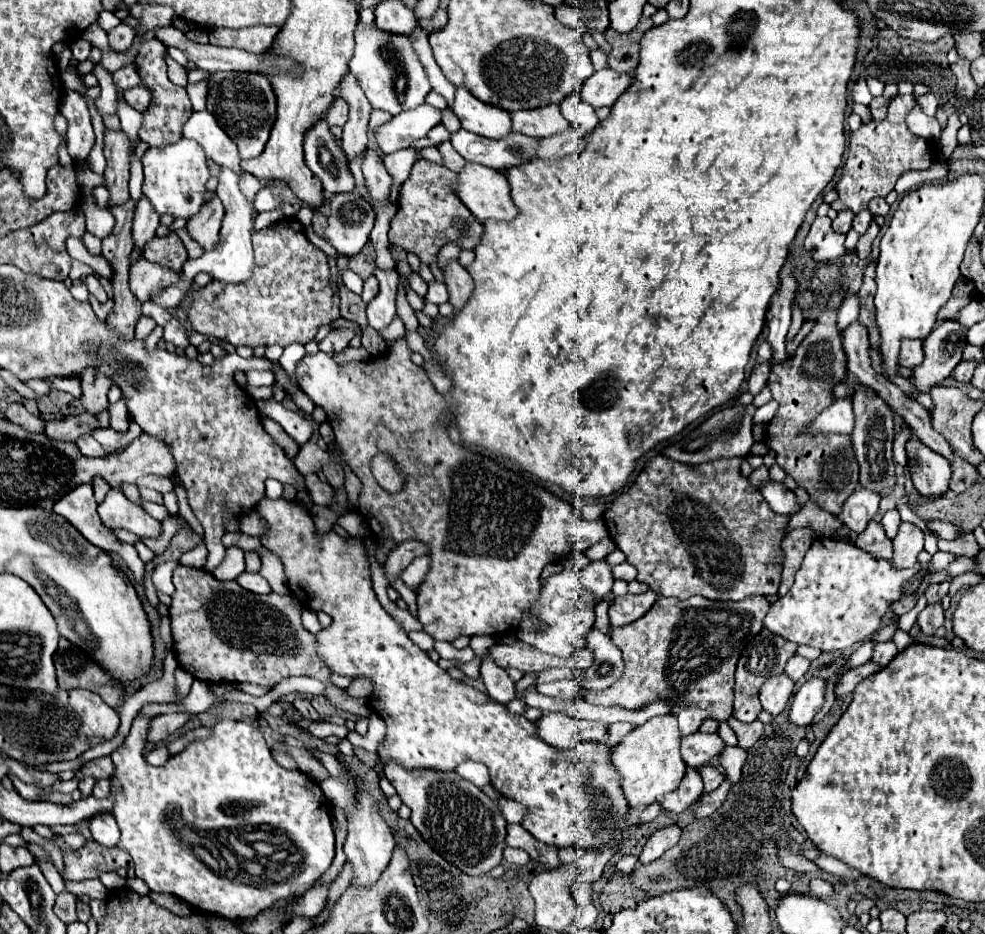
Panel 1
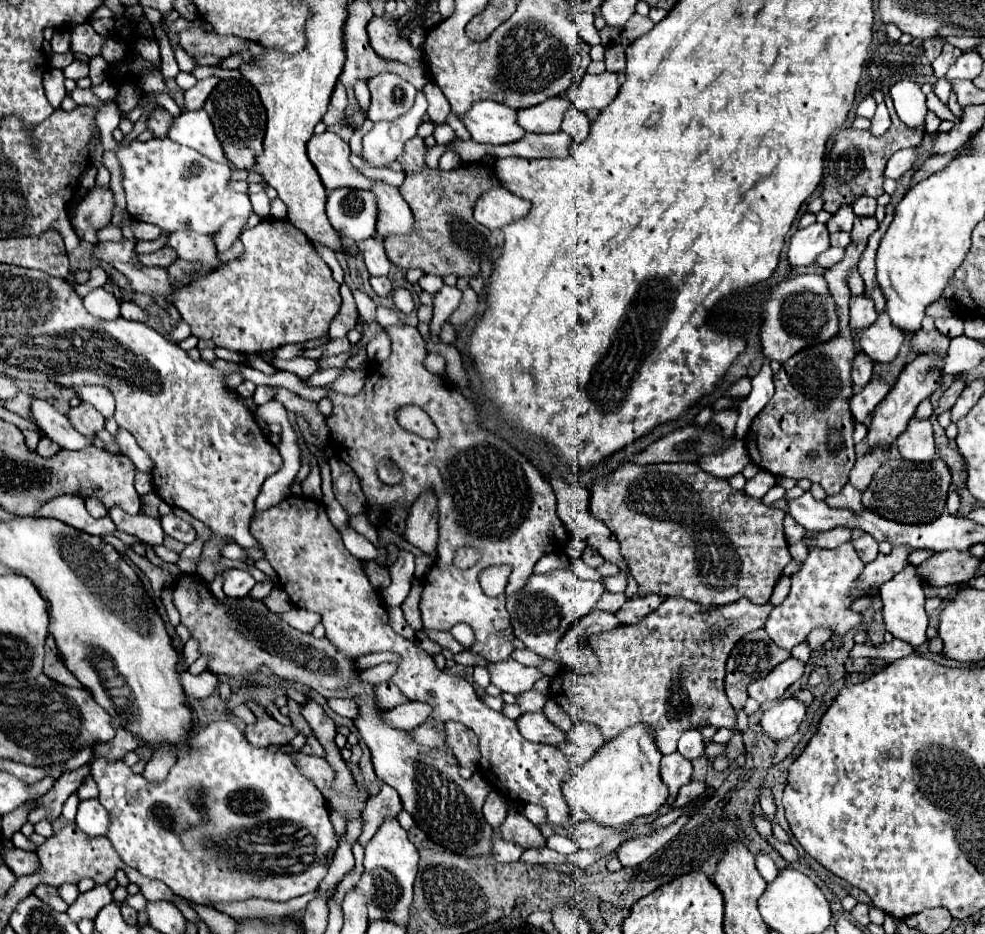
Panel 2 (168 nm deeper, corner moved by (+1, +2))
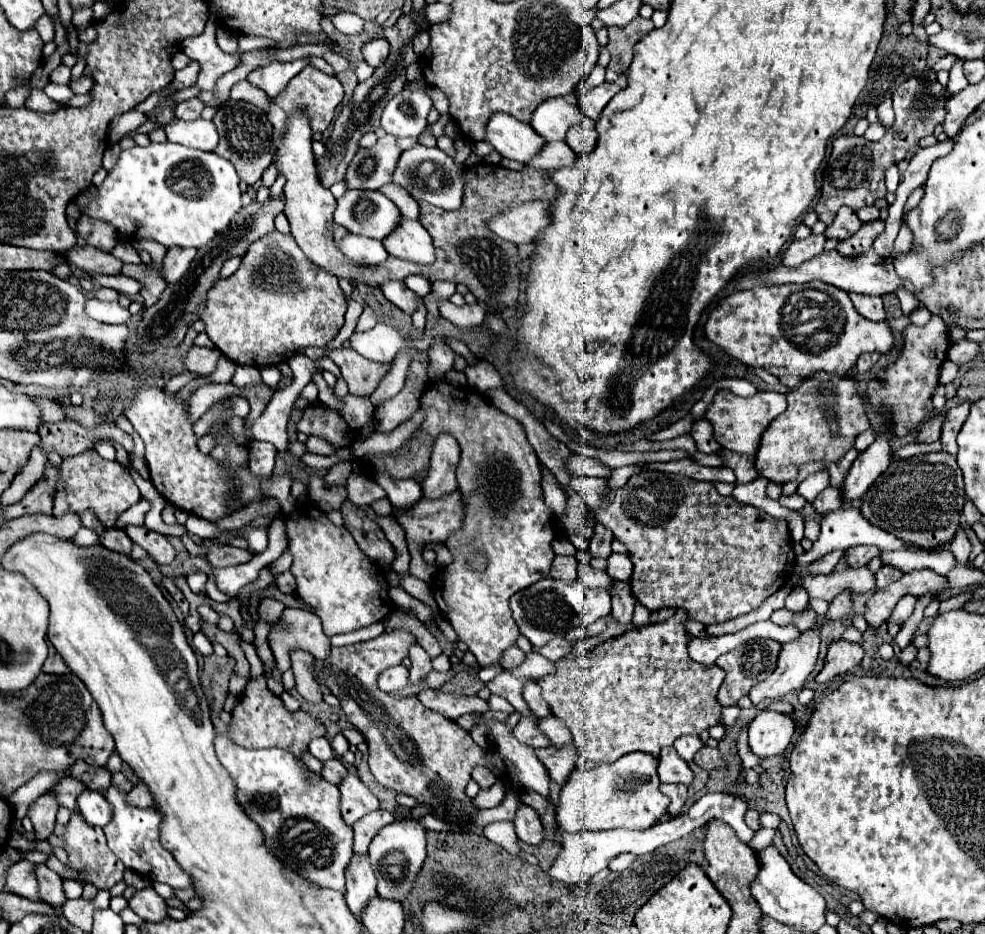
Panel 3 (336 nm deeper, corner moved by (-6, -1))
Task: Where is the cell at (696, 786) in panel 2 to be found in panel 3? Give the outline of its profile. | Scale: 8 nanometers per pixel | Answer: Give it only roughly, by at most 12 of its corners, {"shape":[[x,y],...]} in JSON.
{"shape":[[660,784],[670,798],[668,814],[678,816],[688,788],[684,784]]}

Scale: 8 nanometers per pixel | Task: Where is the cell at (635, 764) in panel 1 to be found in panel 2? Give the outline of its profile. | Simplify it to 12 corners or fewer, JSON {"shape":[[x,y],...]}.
{"shape":[[653,729],[607,741],[563,795],[617,827],[655,813],[669,789]]}

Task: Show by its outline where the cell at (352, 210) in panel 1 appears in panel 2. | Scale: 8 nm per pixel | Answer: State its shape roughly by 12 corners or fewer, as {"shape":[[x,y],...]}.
{"shape":[[335,189],[327,197],[333,229],[355,243],[373,237],[371,191]]}

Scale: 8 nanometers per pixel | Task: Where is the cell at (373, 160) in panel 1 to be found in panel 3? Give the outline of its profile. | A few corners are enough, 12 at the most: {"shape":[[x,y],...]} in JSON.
{"shape":[[402,218],[384,240],[390,256],[428,266],[432,238],[416,220]]}

